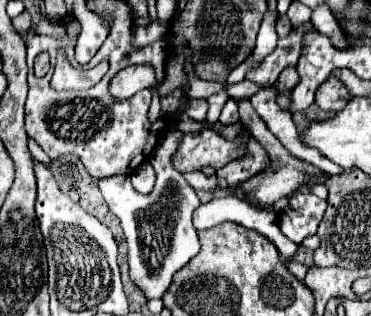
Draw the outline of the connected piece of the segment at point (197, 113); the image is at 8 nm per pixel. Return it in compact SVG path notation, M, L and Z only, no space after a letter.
M190 99L184 109L185 113L194 120L205 120L208 111L206 99Z

